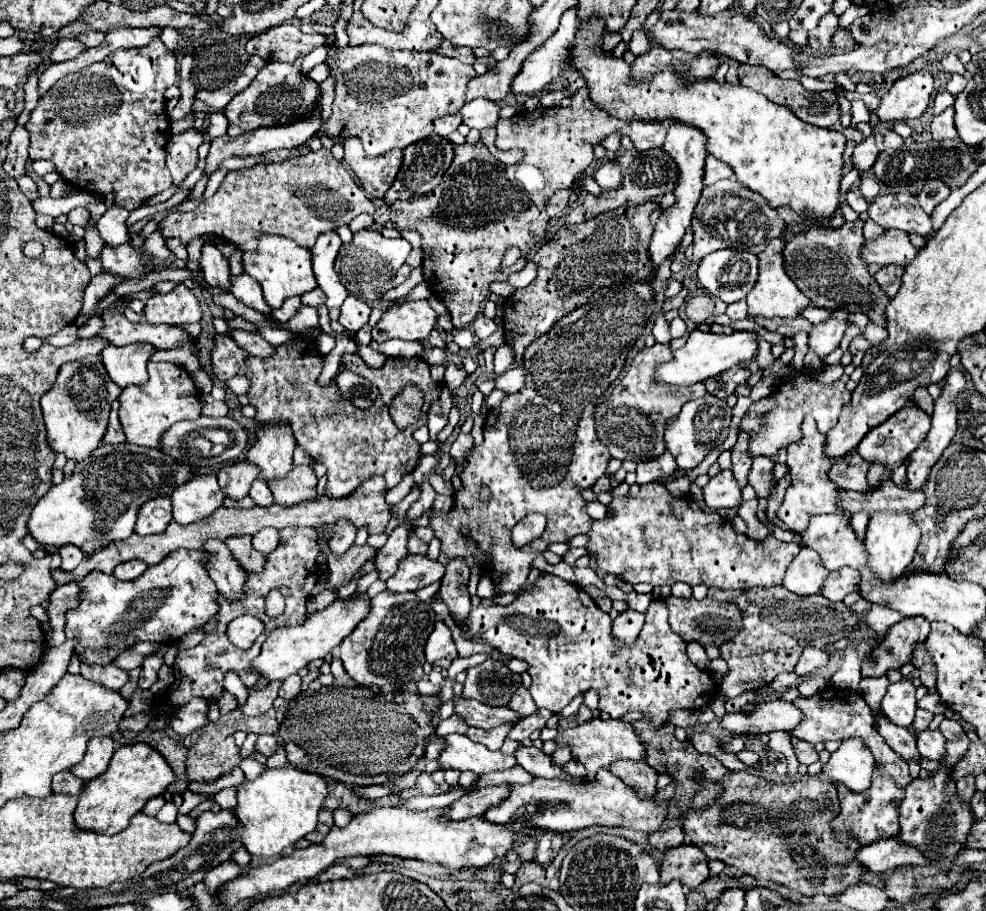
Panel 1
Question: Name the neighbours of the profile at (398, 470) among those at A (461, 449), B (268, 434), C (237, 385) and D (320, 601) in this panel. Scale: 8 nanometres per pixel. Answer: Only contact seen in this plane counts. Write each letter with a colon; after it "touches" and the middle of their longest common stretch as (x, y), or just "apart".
A: apart
B: touches (287, 425)
C: touches (244, 376)
D: apart

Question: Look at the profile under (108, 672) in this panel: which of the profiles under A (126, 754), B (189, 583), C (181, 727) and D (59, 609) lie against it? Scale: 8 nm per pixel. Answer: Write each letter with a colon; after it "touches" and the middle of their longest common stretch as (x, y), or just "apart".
A: apart
B: touches (96, 663)
C: apart
D: apart

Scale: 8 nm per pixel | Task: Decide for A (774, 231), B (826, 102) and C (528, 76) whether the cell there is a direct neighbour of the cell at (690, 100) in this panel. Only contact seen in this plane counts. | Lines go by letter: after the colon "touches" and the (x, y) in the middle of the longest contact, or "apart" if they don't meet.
A: touches (755, 192)
B: touches (787, 108)
C: touches (572, 44)

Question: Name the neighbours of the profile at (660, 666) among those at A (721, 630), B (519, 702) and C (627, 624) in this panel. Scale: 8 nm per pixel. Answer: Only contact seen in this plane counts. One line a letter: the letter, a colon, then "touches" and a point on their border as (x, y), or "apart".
A: touches (670, 625)
B: touches (532, 699)
C: touches (638, 633)

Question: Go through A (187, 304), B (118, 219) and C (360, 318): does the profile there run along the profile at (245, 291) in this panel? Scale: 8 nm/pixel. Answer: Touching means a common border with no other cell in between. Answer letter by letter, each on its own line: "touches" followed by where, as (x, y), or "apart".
A: apart
B: apart
C: apart

